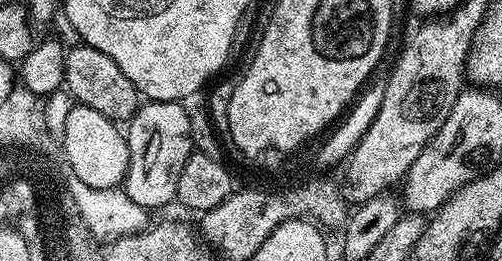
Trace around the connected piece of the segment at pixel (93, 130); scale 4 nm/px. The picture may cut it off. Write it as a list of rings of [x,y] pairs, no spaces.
[[[73,104],[70,113],[67,114],[64,122],[64,130],[62,132],[62,152],[65,155],[72,170],[78,179],[91,188],[112,188],[119,186],[124,175],[128,172],[129,167],[129,147],[125,134],[116,129],[117,124],[110,119],[104,117],[97,110],[90,109],[89,106]]]

